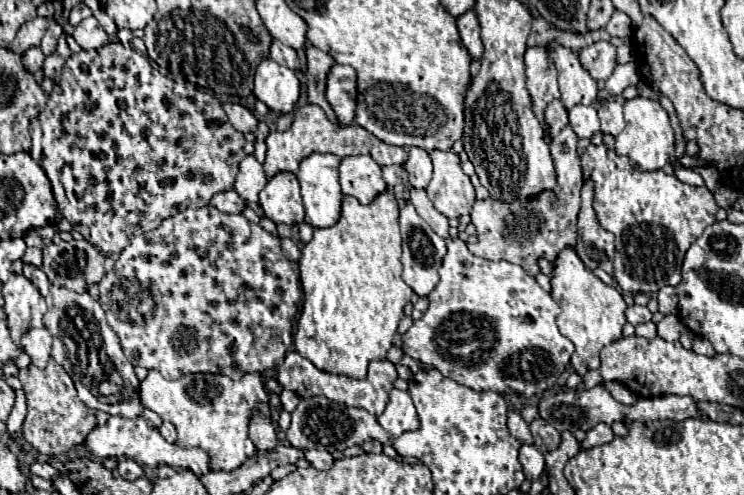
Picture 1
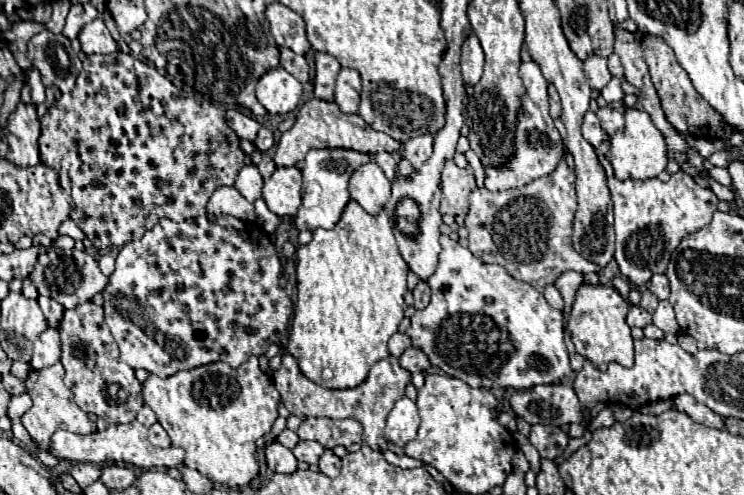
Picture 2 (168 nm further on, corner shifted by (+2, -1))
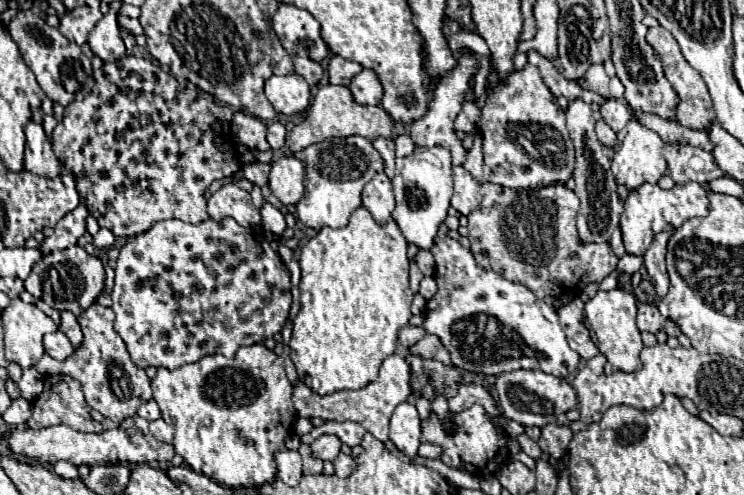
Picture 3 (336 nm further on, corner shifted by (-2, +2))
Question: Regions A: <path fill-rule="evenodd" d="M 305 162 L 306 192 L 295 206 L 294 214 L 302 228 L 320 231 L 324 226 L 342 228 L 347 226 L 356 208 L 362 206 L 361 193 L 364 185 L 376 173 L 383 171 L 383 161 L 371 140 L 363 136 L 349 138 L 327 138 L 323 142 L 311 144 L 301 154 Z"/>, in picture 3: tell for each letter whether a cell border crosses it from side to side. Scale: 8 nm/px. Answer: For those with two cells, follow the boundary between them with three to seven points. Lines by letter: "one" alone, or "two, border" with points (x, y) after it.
A: one

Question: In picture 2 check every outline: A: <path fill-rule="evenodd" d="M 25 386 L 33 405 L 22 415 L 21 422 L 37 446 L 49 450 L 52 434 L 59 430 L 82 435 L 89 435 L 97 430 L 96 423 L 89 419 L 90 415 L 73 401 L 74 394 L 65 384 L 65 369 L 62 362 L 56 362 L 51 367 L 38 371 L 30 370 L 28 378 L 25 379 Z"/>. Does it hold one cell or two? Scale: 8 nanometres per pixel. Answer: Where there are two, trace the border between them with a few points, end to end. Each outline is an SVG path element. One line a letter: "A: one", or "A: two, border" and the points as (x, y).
A: one

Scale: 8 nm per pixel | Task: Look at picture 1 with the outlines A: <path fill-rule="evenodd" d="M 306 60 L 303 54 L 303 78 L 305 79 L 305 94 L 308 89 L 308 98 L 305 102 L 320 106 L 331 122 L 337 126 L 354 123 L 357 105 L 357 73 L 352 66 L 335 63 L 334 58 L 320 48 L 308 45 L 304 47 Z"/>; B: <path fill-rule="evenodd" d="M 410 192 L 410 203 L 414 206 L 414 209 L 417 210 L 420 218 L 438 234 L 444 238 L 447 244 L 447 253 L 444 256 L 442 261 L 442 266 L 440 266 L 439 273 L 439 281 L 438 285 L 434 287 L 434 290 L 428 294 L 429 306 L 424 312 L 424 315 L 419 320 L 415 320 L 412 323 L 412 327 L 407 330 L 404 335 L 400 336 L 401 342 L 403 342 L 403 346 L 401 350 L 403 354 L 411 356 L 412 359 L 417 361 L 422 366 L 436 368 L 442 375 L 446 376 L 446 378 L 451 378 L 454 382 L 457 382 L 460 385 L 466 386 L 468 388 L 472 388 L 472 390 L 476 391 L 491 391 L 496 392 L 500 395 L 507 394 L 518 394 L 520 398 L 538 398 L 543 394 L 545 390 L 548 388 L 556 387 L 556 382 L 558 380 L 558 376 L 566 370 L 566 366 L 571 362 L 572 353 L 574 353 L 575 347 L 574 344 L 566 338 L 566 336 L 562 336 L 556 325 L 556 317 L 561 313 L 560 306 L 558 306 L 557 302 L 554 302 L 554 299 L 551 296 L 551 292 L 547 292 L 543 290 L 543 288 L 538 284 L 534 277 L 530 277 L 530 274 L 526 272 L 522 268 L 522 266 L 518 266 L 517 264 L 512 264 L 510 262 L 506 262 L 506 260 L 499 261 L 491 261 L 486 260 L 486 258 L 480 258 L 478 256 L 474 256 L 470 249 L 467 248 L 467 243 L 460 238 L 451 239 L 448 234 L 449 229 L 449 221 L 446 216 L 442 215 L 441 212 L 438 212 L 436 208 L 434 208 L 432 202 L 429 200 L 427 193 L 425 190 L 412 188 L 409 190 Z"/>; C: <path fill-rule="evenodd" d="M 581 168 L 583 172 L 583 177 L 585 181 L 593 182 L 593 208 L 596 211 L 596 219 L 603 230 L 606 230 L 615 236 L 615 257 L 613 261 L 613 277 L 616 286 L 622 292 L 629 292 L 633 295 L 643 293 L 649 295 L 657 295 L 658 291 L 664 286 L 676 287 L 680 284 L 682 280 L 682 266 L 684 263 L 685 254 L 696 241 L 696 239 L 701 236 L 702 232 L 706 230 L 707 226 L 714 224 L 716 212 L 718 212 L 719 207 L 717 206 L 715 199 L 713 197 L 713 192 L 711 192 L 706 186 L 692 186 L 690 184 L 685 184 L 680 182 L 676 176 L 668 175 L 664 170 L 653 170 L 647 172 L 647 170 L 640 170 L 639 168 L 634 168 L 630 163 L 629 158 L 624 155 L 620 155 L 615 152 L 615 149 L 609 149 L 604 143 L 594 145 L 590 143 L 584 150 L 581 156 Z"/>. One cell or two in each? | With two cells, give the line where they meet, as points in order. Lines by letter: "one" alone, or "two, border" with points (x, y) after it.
A: two, border (334, 62), (326, 74), (324, 95), (329, 106), (343, 124)
B: one
C: one

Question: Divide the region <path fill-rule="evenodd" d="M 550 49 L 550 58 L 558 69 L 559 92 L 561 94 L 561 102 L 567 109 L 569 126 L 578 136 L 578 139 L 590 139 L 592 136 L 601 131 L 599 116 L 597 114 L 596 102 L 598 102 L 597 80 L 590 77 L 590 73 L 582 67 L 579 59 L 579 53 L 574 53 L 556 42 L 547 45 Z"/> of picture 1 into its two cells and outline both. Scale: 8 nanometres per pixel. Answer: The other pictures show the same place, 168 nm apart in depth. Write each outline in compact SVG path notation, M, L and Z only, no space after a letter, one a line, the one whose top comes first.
M556 42L549 43L547 48L550 49L550 58L558 69L559 92L566 109L577 104L596 104L597 80L592 79L590 73L582 67L579 53L574 53Z
M577 104L577 106L567 109L567 113L569 126L572 127L578 139L590 139L595 133L601 131L596 104Z

